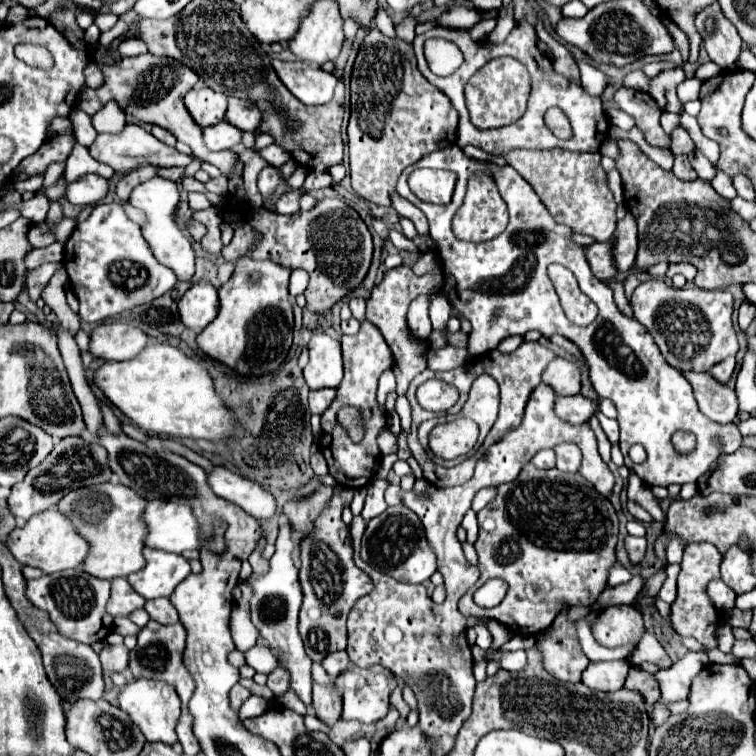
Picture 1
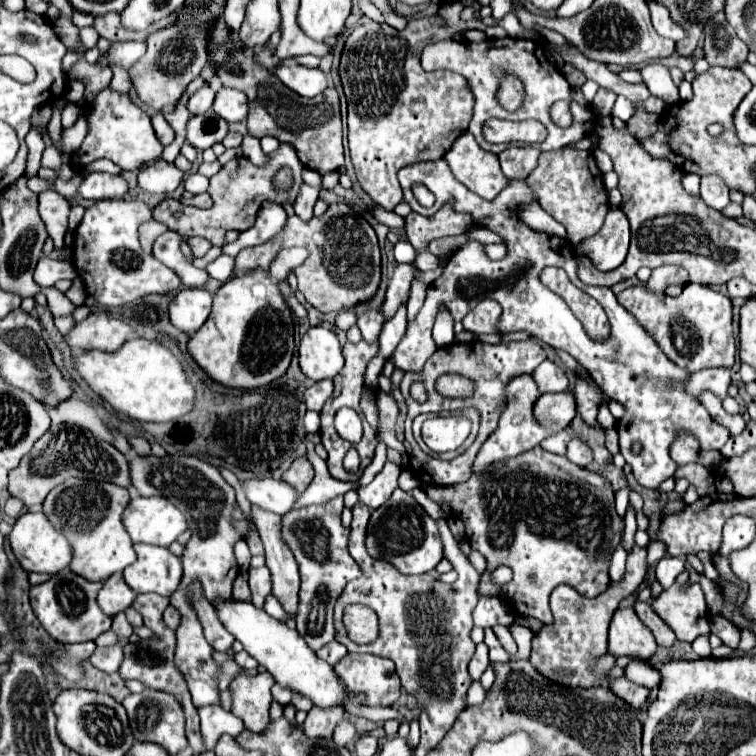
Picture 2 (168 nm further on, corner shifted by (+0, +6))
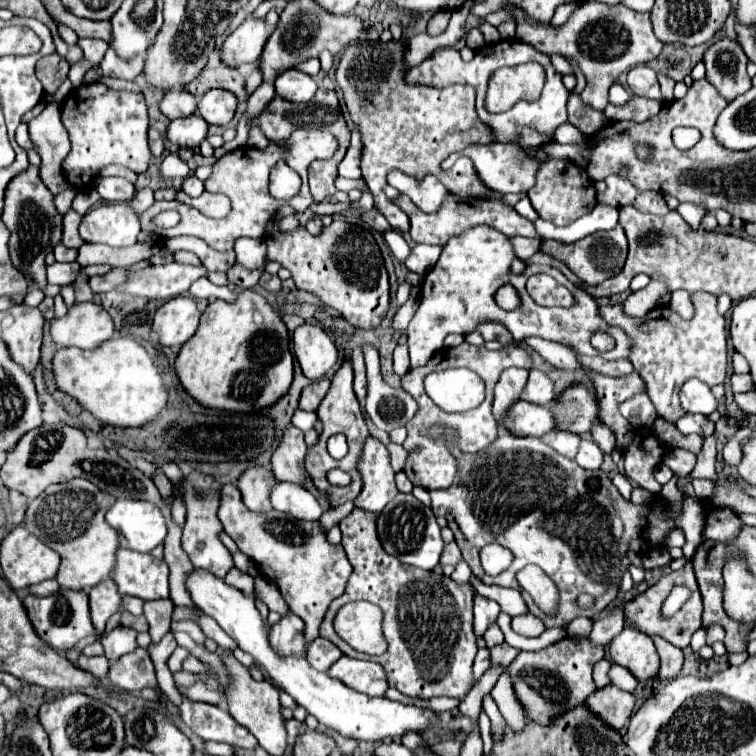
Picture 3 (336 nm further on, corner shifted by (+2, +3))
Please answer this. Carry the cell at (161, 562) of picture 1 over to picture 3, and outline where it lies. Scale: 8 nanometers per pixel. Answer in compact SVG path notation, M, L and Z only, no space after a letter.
M131 549L117 551L117 565L113 571L113 579L115 579L121 595L133 595L143 601L169 599L167 577L169 577L169 567L163 559L153 559L149 553L139 553L139 551L131 551Z

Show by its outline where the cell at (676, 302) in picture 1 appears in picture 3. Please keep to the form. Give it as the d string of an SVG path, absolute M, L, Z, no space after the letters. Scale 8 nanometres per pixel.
M693 293L691 303L695 307L695 315L691 319L683 319L667 305L655 307L645 317L629 317L619 303L601 307L603 319L609 325L619 325L621 329L625 329L635 341L635 349L629 355L629 361L643 377L647 395L657 407L657 413L673 423L683 415L683 411L679 409L677 393L687 379L695 377L703 379L707 385L717 385L723 383L727 375L725 317L717 311L717 297L711 297L711 293Z

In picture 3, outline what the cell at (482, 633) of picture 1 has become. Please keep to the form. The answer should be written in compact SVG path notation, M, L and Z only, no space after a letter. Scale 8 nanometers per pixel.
M475 595L475 635L481 637L489 625L493 625L497 621L497 615L501 613L499 605L491 599L485 599L481 595Z

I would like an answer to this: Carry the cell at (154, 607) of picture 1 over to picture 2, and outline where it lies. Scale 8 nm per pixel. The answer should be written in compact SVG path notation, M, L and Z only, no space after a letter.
M167 606L165 614L163 614L163 620L165 620L165 624L167 624L171 630L177 630L177 626L179 626L179 622L181 622L181 614L177 612L175 606Z

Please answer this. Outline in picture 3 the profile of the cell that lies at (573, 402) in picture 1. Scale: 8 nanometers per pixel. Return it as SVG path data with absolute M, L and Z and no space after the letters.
M517 401L505 419L507 429L517 437L543 437L555 429L555 417L543 405L531 405L527 401Z

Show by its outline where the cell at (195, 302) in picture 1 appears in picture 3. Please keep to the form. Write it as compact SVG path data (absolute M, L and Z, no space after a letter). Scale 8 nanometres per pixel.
M175 297L163 303L153 319L153 333L165 347L183 345L199 327L201 311L193 297Z

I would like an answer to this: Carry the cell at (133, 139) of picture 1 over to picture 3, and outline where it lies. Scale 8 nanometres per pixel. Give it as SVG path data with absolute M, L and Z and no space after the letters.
M99 81L81 85L65 99L61 121L71 139L71 151L63 161L63 175L73 189L87 189L97 171L109 163L129 167L135 173L147 171L153 155L147 143L147 105L141 93L115 91Z

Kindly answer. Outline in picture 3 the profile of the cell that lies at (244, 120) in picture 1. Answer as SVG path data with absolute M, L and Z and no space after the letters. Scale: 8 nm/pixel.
M211 89L199 99L199 113L209 125L227 125L235 117L237 97L227 89Z

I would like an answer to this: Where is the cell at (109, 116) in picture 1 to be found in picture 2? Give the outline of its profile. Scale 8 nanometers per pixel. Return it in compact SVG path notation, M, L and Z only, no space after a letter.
M113 66L113 80L111 80L111 88L117 92L129 92L131 88L131 78L127 74L127 70Z

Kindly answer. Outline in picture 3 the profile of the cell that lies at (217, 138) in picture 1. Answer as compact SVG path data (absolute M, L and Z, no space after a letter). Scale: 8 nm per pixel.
M191 115L171 121L167 127L167 139L179 147L197 149L201 141L207 137L207 131L209 131L207 121L203 121L203 117L199 115Z

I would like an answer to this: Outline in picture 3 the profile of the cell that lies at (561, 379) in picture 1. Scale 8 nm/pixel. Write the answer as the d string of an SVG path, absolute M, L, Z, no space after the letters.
M531 369L529 381L521 393L521 399L535 403L535 405L547 405L555 399L555 383L549 379L547 373L539 369Z

